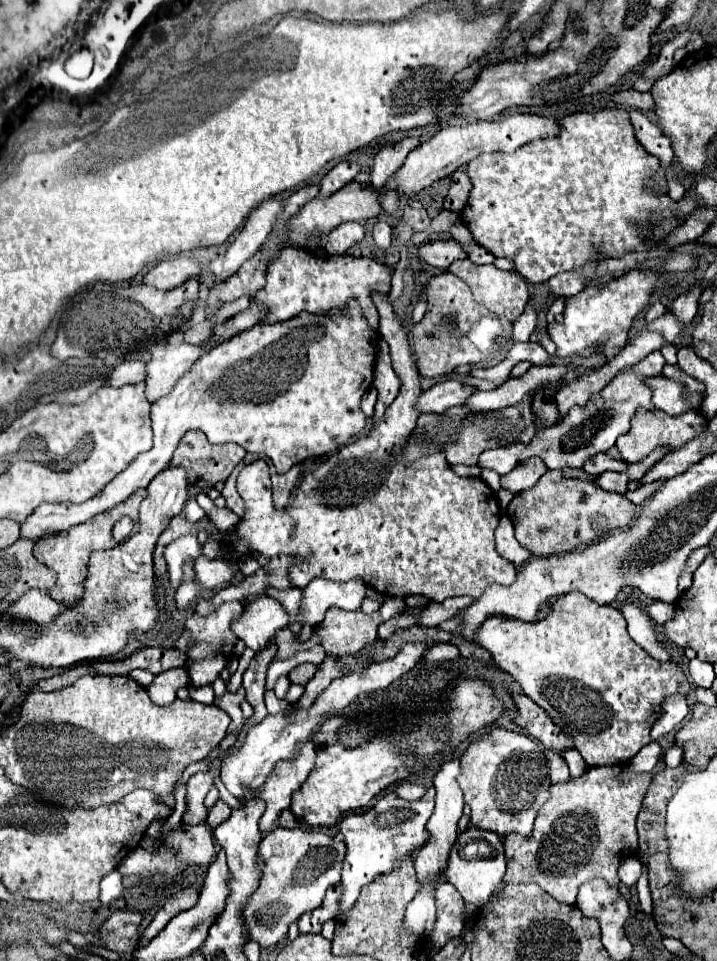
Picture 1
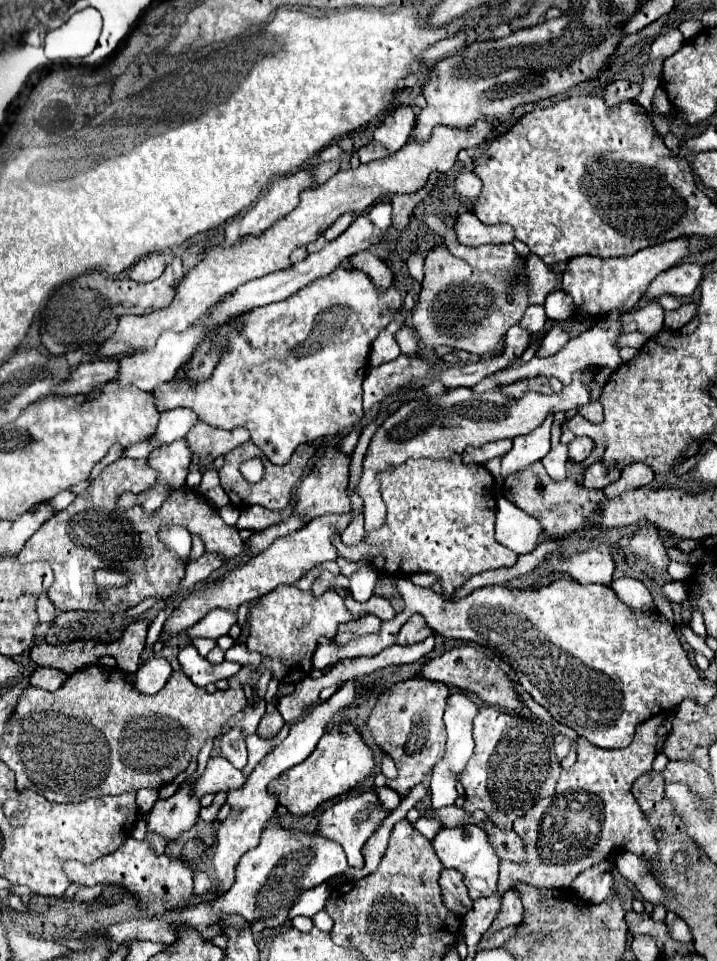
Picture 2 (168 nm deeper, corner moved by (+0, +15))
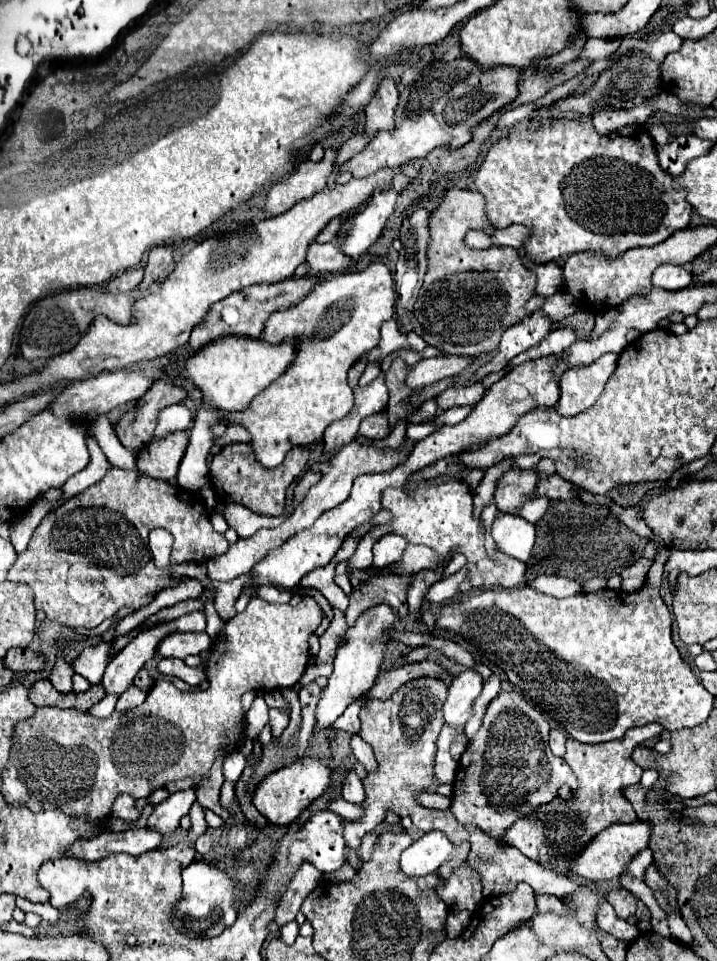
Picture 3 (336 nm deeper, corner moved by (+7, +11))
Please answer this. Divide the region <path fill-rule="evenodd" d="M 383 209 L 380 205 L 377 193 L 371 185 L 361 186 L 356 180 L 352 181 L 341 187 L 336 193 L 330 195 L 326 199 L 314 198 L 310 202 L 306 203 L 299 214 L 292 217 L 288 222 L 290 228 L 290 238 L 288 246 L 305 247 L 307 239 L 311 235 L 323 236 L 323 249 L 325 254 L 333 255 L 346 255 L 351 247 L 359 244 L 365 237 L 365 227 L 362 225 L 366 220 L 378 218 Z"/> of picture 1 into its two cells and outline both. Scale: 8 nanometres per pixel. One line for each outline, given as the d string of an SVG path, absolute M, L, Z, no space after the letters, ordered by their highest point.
M356 180L341 187L336 193L326 199L314 198L306 203L299 214L288 222L290 238L288 246L305 247L307 239L311 235L325 236L332 229L347 221L364 223L366 220L378 218L383 209L380 205L377 193L371 185L361 186Z
M347 221L332 229L323 238L325 254L346 255L351 247L359 244L365 237L365 227L358 221Z

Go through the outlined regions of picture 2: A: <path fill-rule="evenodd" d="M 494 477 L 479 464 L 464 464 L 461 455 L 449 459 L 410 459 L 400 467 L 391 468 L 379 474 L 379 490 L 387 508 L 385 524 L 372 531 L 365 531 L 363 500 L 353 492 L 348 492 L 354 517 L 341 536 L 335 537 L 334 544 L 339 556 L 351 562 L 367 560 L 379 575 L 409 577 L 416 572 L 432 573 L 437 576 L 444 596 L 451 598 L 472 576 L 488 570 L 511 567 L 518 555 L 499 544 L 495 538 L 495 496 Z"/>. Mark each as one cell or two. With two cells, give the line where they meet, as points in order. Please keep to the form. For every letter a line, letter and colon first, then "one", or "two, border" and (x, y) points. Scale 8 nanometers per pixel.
A: two, border (365, 531), (363, 539), (353, 545), (346, 545), (340, 539), (340, 536)

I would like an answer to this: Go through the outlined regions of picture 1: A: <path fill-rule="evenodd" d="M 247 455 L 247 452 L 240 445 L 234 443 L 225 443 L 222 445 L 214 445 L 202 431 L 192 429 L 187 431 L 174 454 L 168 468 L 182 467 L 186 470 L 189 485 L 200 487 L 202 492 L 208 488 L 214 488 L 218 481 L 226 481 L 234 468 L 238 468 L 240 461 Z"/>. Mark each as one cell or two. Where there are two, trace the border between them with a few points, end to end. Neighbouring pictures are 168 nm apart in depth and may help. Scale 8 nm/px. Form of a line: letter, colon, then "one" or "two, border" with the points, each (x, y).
A: one

